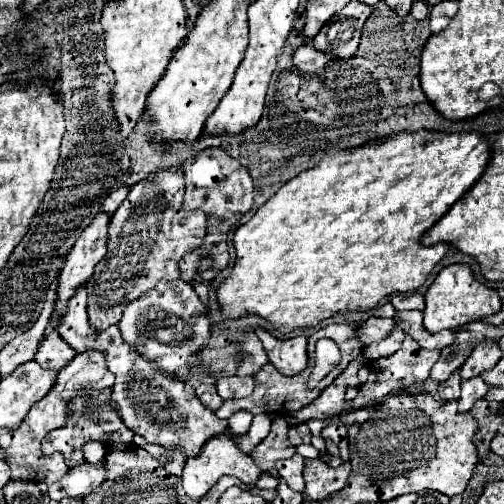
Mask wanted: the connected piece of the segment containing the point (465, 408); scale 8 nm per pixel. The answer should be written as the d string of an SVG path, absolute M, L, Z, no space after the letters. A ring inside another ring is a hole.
M469 378L461 384L461 398L459 398L459 412L471 412L473 402L481 400L487 394L487 386L485 382L481 382L481 378Z

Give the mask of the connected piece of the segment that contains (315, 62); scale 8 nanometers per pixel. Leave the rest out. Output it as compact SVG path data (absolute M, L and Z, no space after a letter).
M311 44L301 46L299 50L295 50L293 54L293 64L301 70L301 72L315 72L319 68L323 68L327 62L331 62L333 56L315 50Z

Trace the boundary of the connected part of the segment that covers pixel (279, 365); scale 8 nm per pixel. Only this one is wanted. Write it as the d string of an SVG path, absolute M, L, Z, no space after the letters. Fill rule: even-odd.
M257 328L257 338L269 354L269 362L285 376L295 376L307 366L307 340L303 336L293 340L277 340L269 332Z

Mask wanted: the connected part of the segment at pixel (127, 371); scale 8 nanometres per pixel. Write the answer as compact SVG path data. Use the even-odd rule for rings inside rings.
M81 288L73 296L73 302L69 302L69 314L65 314L65 322L61 322L57 332L79 354L87 350L97 350L107 354L107 368L115 374L115 384L111 394L113 410L121 416L121 420L125 422L125 426L129 426L129 430L147 438L147 442L179 448L185 452L187 458L195 458L199 456L203 444L209 438L227 432L227 420L217 418L209 408L205 408L195 396L193 386L161 374L147 360L137 356L133 346L123 342L117 326L111 326L103 332L97 332L89 326L85 288Z

